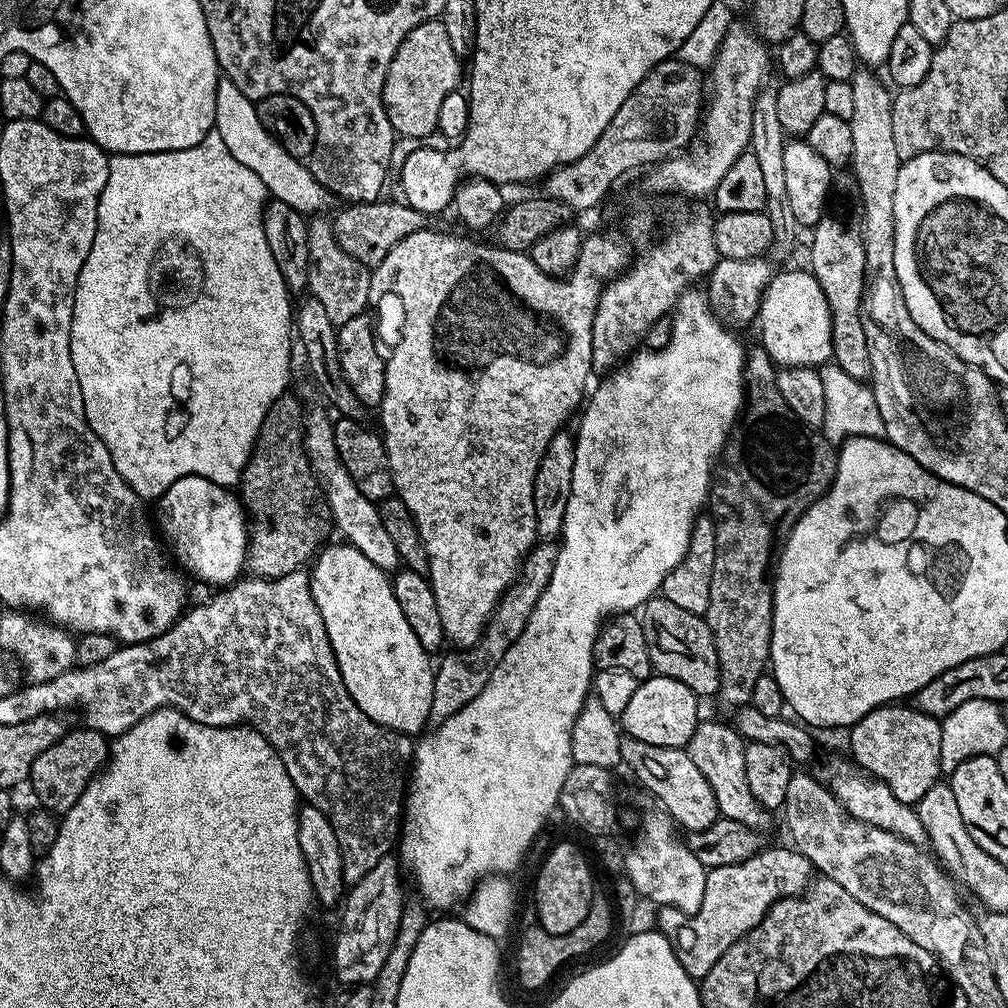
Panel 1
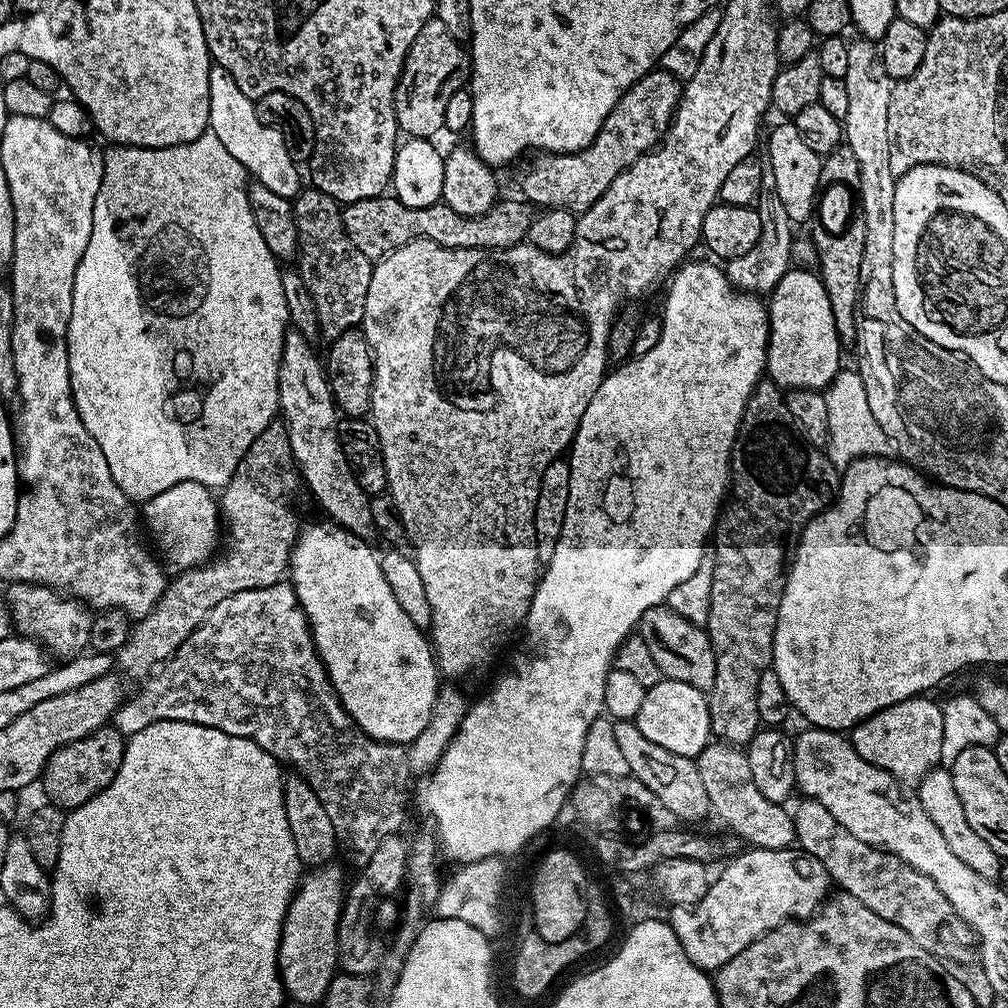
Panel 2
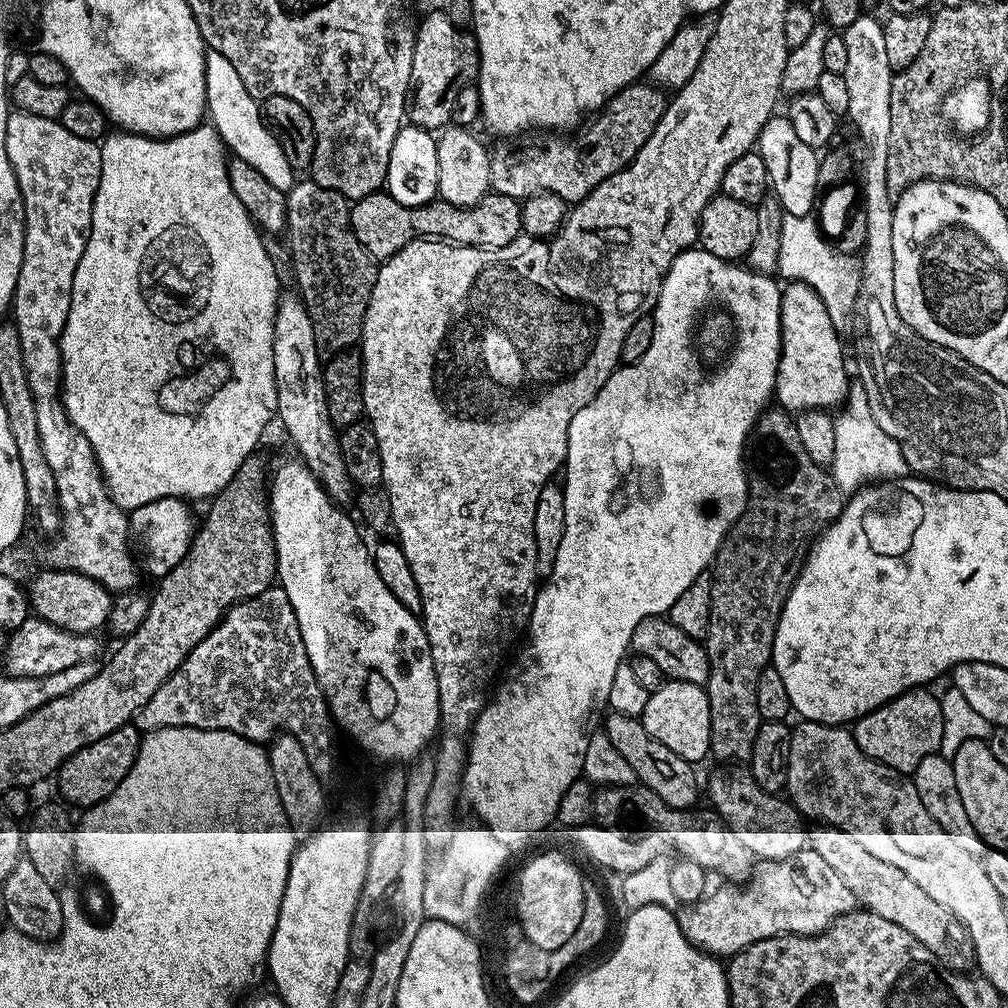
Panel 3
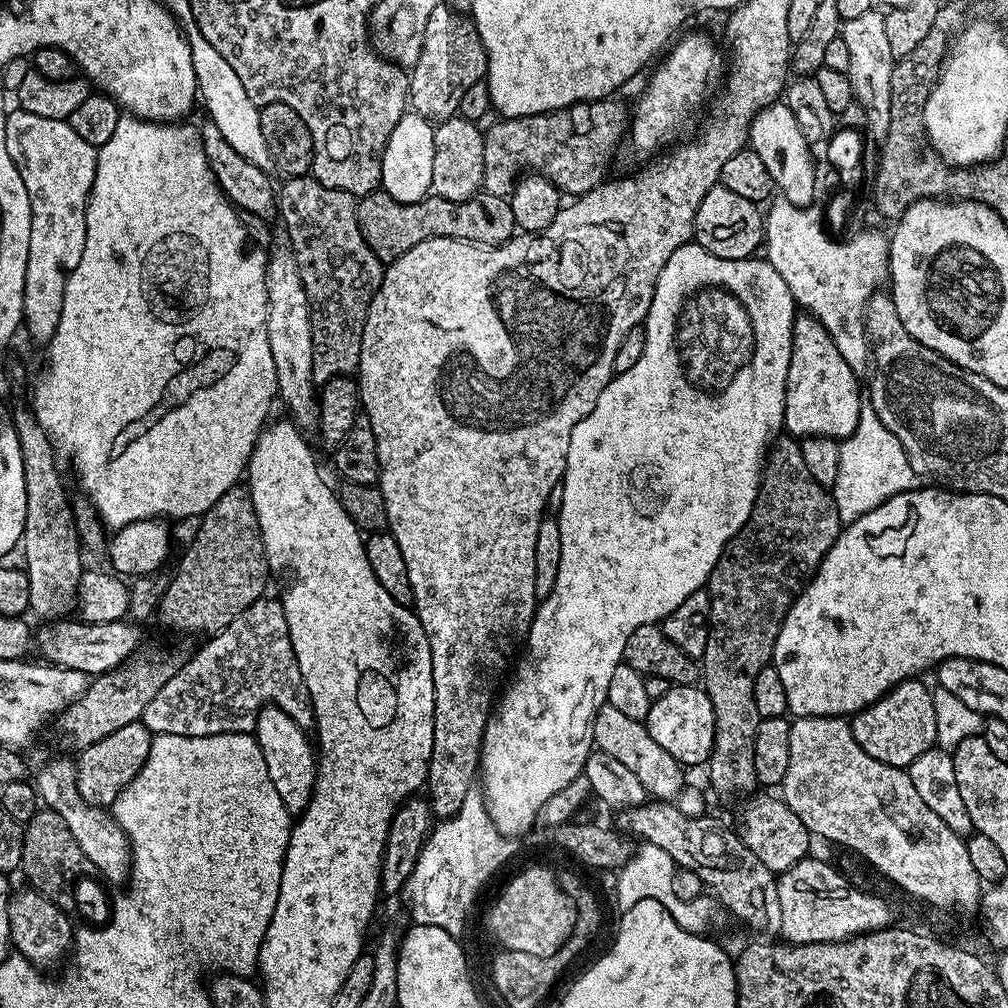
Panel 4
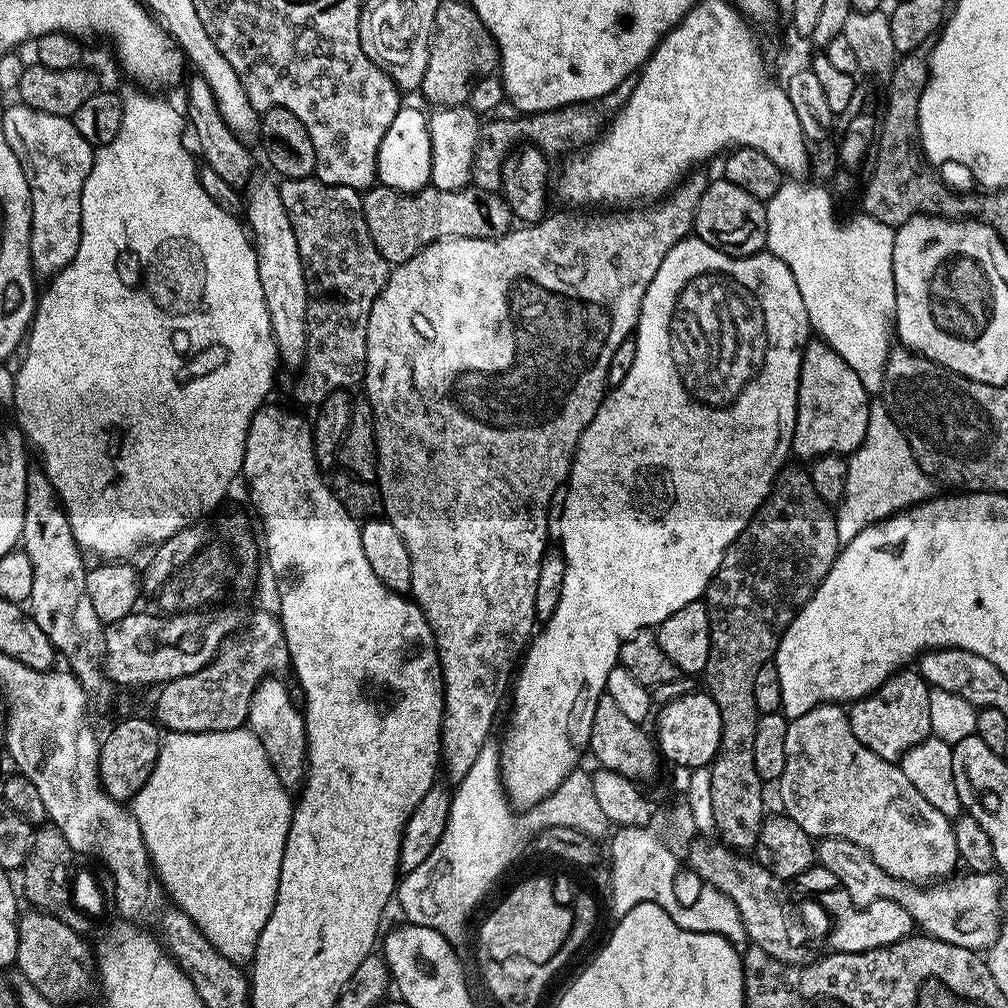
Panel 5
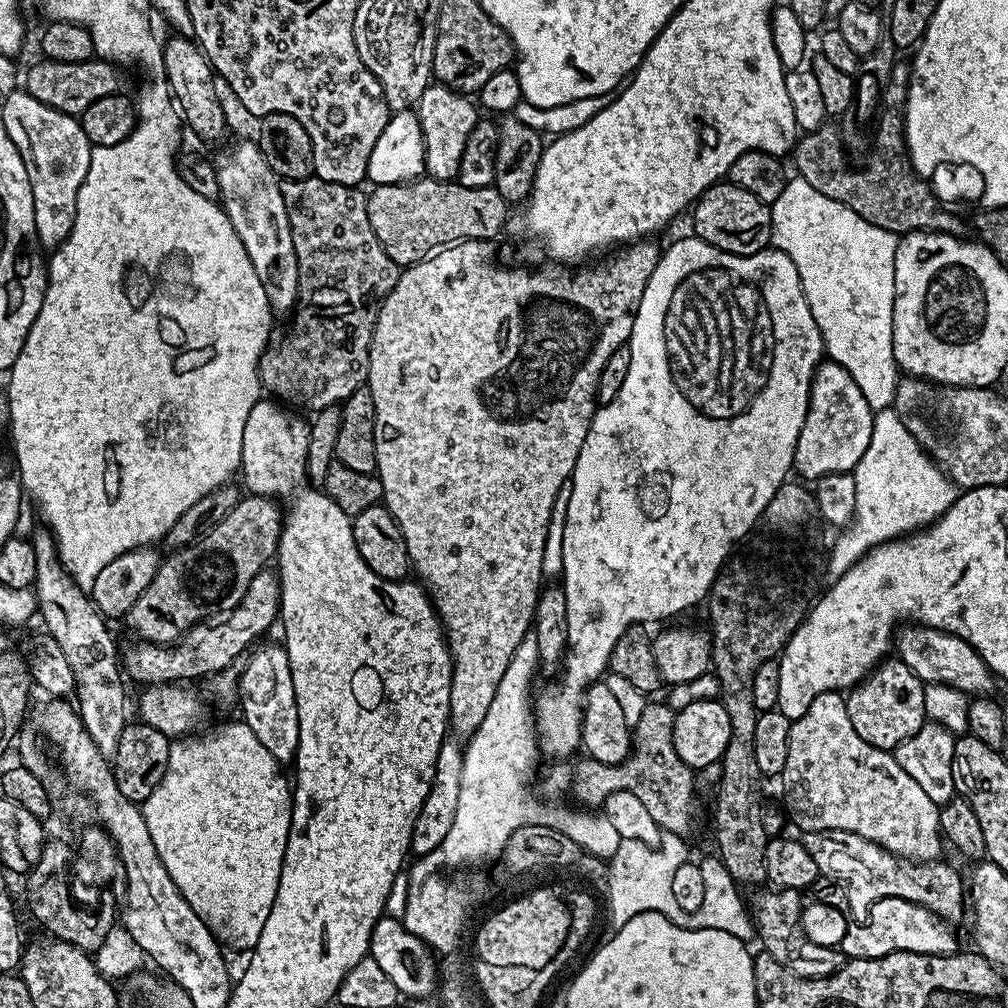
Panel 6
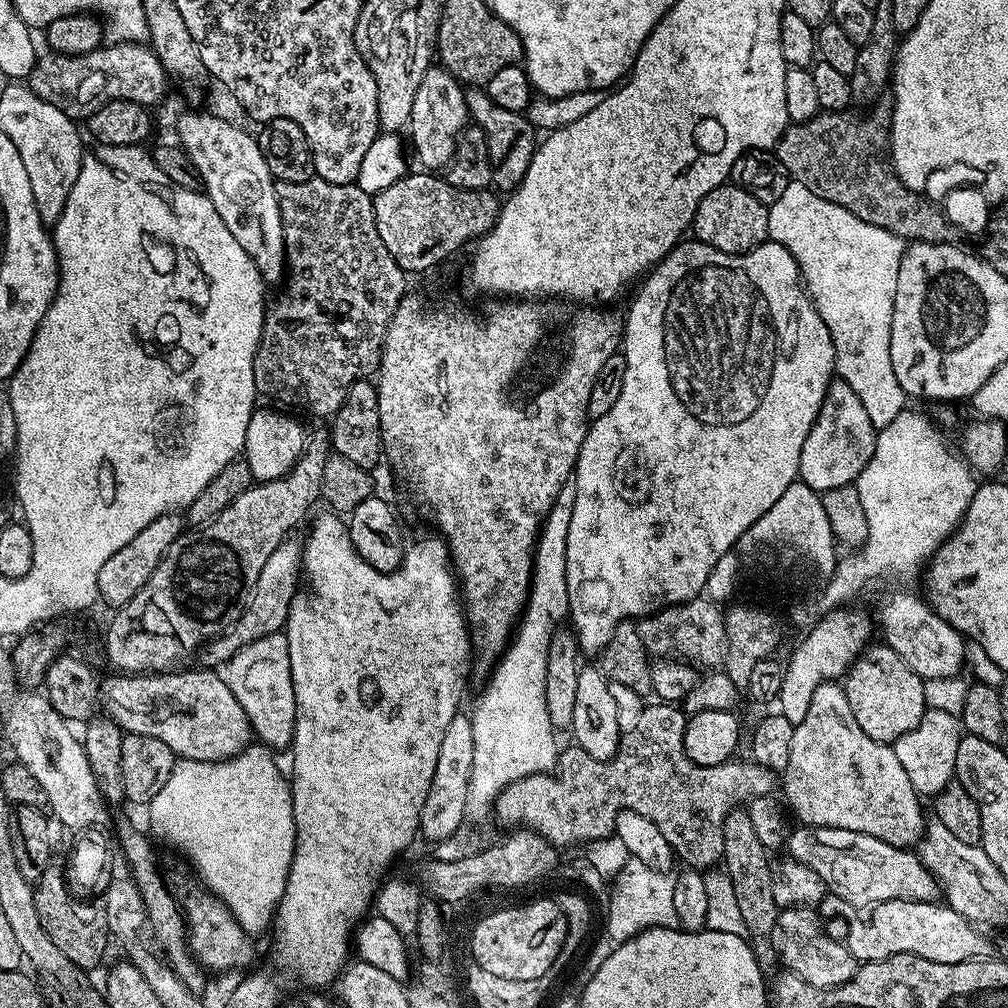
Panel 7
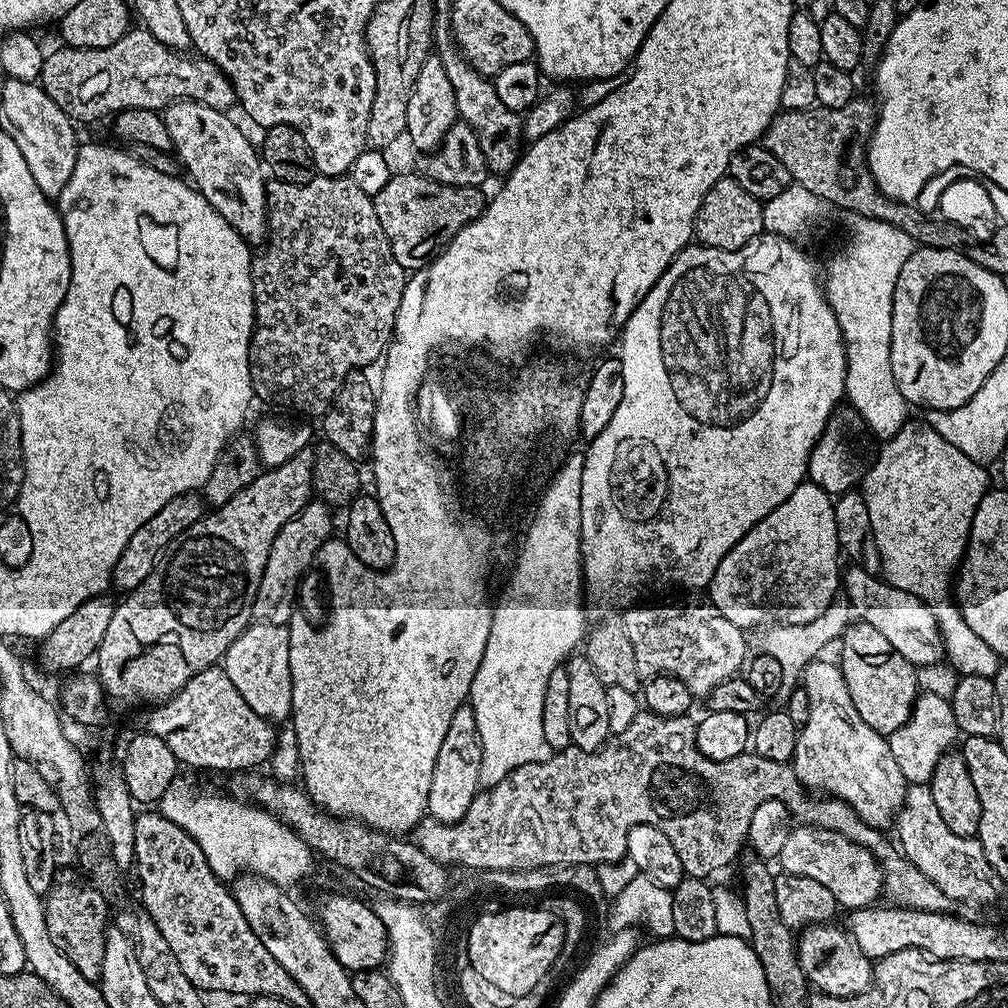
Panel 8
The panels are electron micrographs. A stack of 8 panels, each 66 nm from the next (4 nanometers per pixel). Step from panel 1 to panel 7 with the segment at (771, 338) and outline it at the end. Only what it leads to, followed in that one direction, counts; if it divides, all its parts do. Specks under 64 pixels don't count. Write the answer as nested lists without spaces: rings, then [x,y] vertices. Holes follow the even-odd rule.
[[[833,379],[828,385],[827,396],[823,400],[822,409],[819,410],[819,418],[810,428],[810,434],[802,444],[802,452],[799,455],[799,481],[807,485],[809,491],[824,493],[826,490],[837,486],[855,483],[860,476],[866,462],[873,456],[876,445],[877,429],[872,424],[866,408],[858,398],[858,394],[842,379]]]

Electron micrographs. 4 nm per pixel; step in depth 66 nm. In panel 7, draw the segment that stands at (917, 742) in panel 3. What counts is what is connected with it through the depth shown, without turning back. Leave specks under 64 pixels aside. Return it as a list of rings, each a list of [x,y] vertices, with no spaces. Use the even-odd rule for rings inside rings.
[[[883,642],[869,643],[856,657],[846,673],[842,687],[850,702],[850,710],[854,710],[858,726],[862,726],[862,731],[870,734],[874,742],[895,745],[902,734],[914,730],[914,726],[922,722],[922,714],[926,710],[924,681]]]

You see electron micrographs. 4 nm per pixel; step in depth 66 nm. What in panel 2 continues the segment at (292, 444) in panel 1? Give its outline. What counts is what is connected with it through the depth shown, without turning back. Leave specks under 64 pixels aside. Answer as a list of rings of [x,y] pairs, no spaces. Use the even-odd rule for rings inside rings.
[[[273,422],[250,442],[250,450],[238,462],[230,482],[225,484],[218,496],[222,513],[222,524],[226,535],[218,555],[207,564],[200,564],[185,572],[173,575],[164,589],[162,598],[152,608],[150,614],[135,621],[129,631],[128,640],[118,653],[118,672],[130,679],[140,682],[157,666],[171,660],[172,655],[180,649],[182,642],[194,634],[194,630],[222,602],[222,598],[230,598],[230,594],[238,594],[242,590],[258,590],[262,586],[274,586],[285,579],[292,563],[292,548],[296,545],[296,537],[302,524],[296,521],[296,512],[292,509],[292,499],[296,491],[302,488],[302,477],[296,467],[296,459],[292,456],[292,447],[288,437],[288,429],[283,423]]]

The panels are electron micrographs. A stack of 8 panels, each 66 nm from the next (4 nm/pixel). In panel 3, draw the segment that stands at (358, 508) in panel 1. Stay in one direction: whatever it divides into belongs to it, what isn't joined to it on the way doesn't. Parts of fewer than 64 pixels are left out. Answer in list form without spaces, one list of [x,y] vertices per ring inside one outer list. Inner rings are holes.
[[[281,291],[274,314],[274,382],[276,383],[276,416],[278,424],[288,431],[299,459],[318,478],[326,494],[344,506],[353,499],[354,485],[342,462],[338,429],[332,425],[326,402],[322,353],[316,347],[314,326],[308,307],[295,291]]]

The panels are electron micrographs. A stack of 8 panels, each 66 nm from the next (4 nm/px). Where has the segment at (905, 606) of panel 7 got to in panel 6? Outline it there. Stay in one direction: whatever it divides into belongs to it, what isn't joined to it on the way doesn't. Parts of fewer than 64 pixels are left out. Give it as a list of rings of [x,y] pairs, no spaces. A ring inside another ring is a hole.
[[[912,622],[899,629],[894,648],[895,651],[900,651],[897,652],[898,659],[910,666],[912,673],[925,684],[945,684],[962,690],[969,698],[992,696],[995,693],[997,677],[988,669],[984,659],[976,653],[974,646],[970,646],[954,634]]]

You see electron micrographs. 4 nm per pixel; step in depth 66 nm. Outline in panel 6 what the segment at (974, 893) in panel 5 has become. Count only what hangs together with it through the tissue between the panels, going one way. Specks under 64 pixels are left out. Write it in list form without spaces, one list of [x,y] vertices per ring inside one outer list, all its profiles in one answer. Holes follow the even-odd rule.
[[[822,830],[821,832],[803,833],[802,843],[814,858],[814,866],[818,866],[821,877],[833,880],[836,884],[844,887],[844,896],[848,899],[848,904],[852,908],[863,908],[868,910],[872,904],[878,903],[884,898],[902,898],[906,902],[917,903],[918,906],[925,907],[934,915],[940,916],[947,922],[955,922],[964,916],[966,912],[966,884],[960,881],[960,876],[948,864],[941,862],[917,862],[907,856],[896,856],[893,852],[887,852],[882,846],[870,842],[853,832],[846,830]]]

